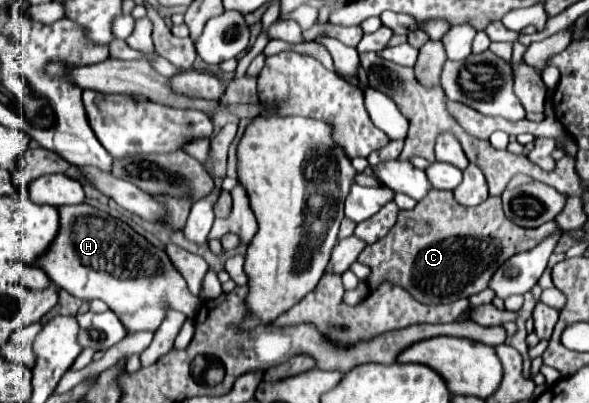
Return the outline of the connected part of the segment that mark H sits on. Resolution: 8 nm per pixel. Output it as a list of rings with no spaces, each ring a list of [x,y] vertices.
[[[87,203],[63,205],[59,207],[59,215],[61,229],[53,247],[41,255],[41,269],[61,289],[83,301],[105,301],[129,333],[157,331],[167,307],[187,317],[195,315],[201,301],[189,293],[185,279],[165,251],[153,247],[123,221]]]

